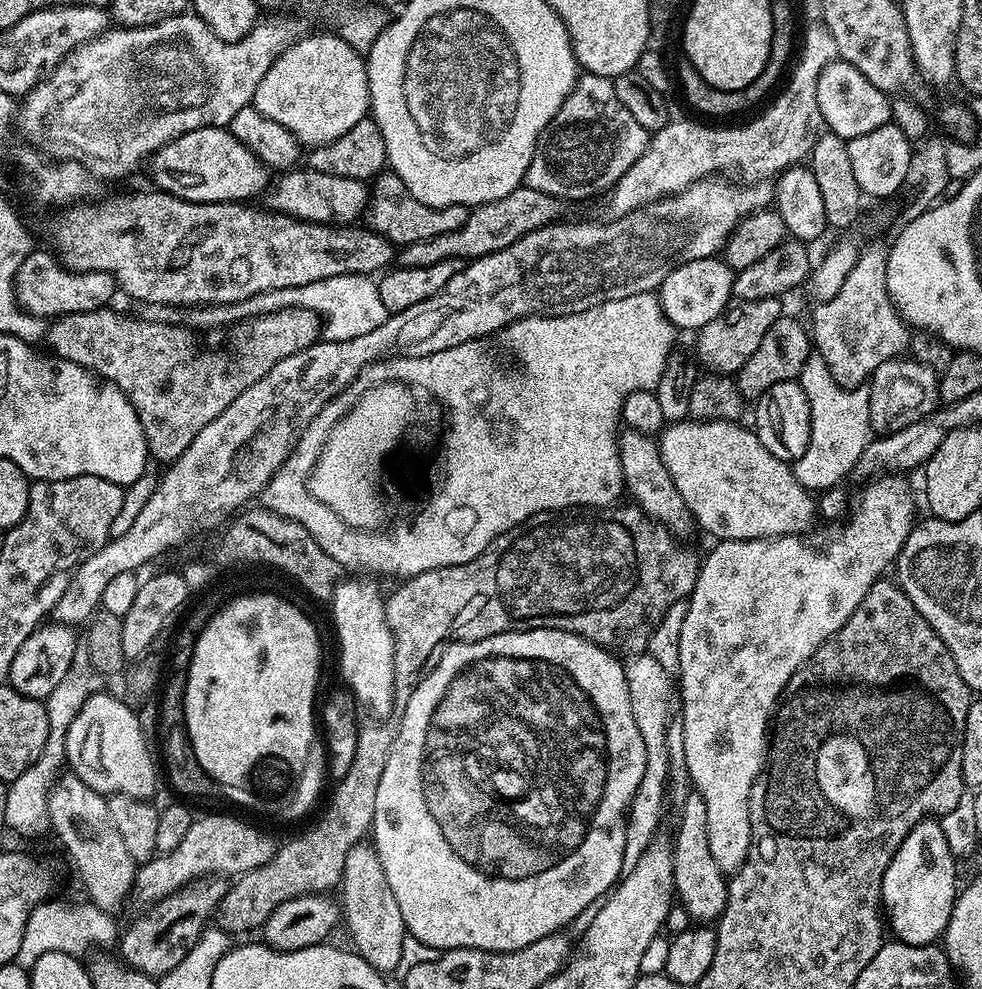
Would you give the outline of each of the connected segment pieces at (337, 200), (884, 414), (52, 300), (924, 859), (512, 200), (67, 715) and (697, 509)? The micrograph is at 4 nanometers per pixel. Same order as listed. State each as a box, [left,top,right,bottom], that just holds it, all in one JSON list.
[[263,167,370,226],[866,358,940,434],[16,250,118,318],[880,819,958,944],[398,186,570,267],[6,647,102,832],[658,418,818,541]]

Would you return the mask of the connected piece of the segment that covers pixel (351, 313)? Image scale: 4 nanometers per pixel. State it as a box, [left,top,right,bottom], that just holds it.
[191,274,389,340]

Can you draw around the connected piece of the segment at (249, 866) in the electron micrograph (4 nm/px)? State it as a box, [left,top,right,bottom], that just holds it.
[131,812,277,906]

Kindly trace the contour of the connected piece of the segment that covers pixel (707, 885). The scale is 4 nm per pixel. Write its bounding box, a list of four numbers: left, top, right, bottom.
[672,790,728,926]

